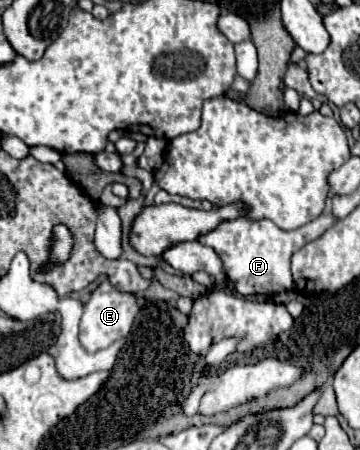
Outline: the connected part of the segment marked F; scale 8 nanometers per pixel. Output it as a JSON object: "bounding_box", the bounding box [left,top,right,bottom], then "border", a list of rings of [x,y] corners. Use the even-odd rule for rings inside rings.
{"bounding_box":[198,214,336,296],"border":[[[322,214],[316,220],[296,228],[296,230],[282,230],[272,220],[252,222],[248,218],[234,218],[220,222],[214,230],[200,234],[198,240],[204,246],[210,246],[222,260],[222,270],[232,282],[234,290],[244,296],[250,294],[278,294],[284,290],[292,290],[292,274],[290,274],[290,256],[302,248],[306,242],[316,240],[324,230],[328,230],[336,220],[332,214]]]}

